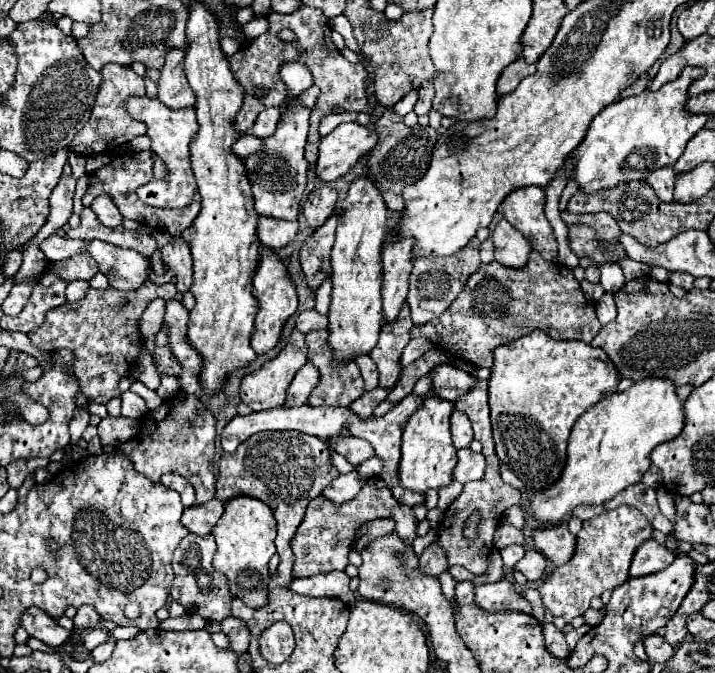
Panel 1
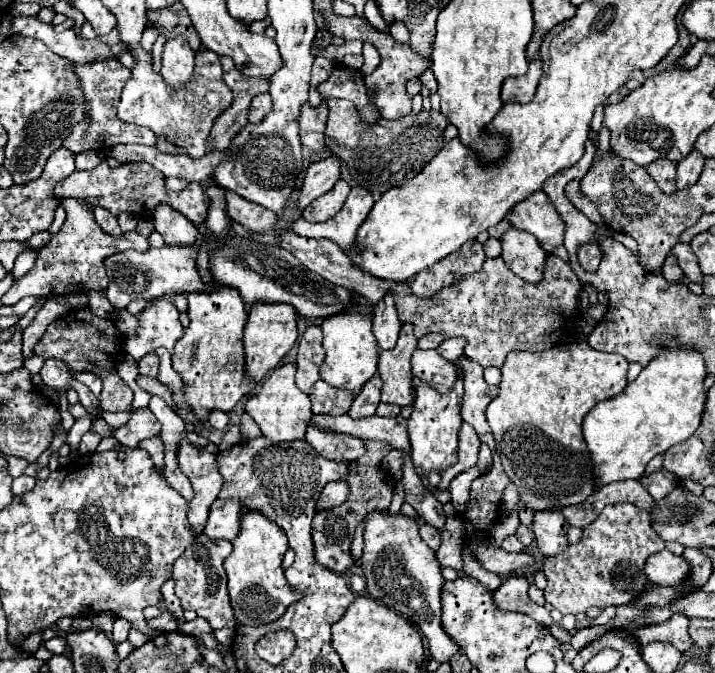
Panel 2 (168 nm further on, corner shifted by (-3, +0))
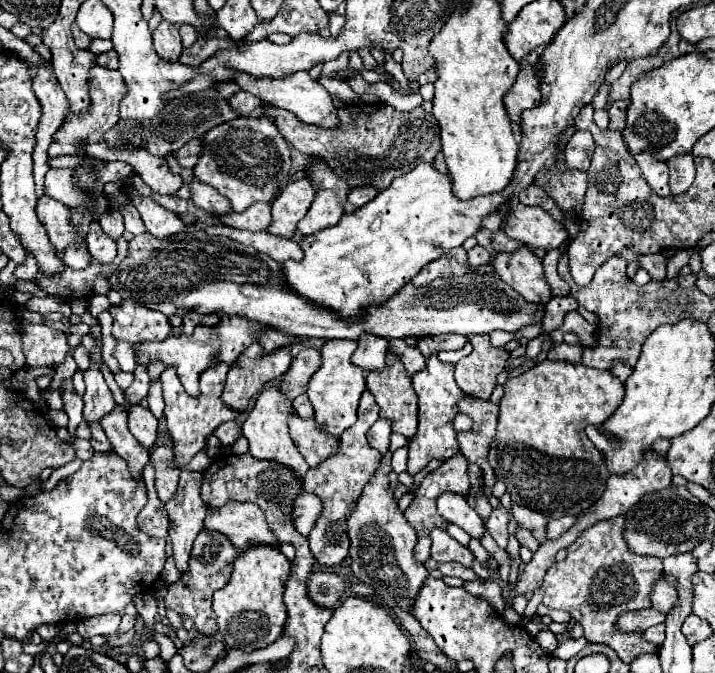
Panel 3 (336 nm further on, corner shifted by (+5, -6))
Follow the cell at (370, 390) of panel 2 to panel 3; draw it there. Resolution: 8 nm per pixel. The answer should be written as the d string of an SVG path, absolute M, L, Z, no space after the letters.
M365 389L361 395L361 403L359 403L359 419L355 425L351 425L339 439L339 449L337 453L323 461L319 467L309 469L305 475L305 491L319 495L321 503L323 503L323 511L319 515L319 519L315 521L315 527L309 533L309 549L313 553L313 557L319 561L319 565L323 567L333 567L339 565L347 553L349 553L349 539L347 539L347 527L345 527L345 519L349 517L349 513L353 511L361 489L365 487L365 483L373 477L375 469L381 463L381 453L377 449L373 449L367 443L367 429L379 419L379 405L375 401L375 397Z

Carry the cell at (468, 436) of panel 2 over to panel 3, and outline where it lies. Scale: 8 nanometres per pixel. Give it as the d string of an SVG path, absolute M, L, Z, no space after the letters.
M459 451L455 457L447 459L437 471L423 479L421 487L415 491L413 503L405 511L405 517L415 531L431 531L433 527L447 529L447 521L437 513L435 501L447 491L469 497L469 489L471 483L467 477L467 459Z

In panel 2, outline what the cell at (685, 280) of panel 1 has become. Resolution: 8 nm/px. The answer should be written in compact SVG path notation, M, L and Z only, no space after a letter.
M667 257L663 263L663 277L667 281L681 281L683 279L683 271L679 269L677 261L673 257Z

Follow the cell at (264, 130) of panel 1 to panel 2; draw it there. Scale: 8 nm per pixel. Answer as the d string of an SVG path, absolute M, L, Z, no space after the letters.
M269 93L257 95L251 103L251 113L249 113L249 123L259 123L263 121L263 117L267 117L267 113L271 111L271 97Z

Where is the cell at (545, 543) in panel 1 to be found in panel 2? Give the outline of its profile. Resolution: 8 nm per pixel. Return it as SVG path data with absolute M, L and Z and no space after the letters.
M535 511L535 541L545 557L555 557L569 547L567 531L561 511Z

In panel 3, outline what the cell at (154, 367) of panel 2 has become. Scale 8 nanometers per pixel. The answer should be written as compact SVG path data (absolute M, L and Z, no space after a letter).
M139 365L135 369L135 381L125 389L125 399L127 401L123 403L123 409L127 411L127 407L131 407L135 403L141 403L147 397L147 391L149 391L149 375L143 369L143 365Z

